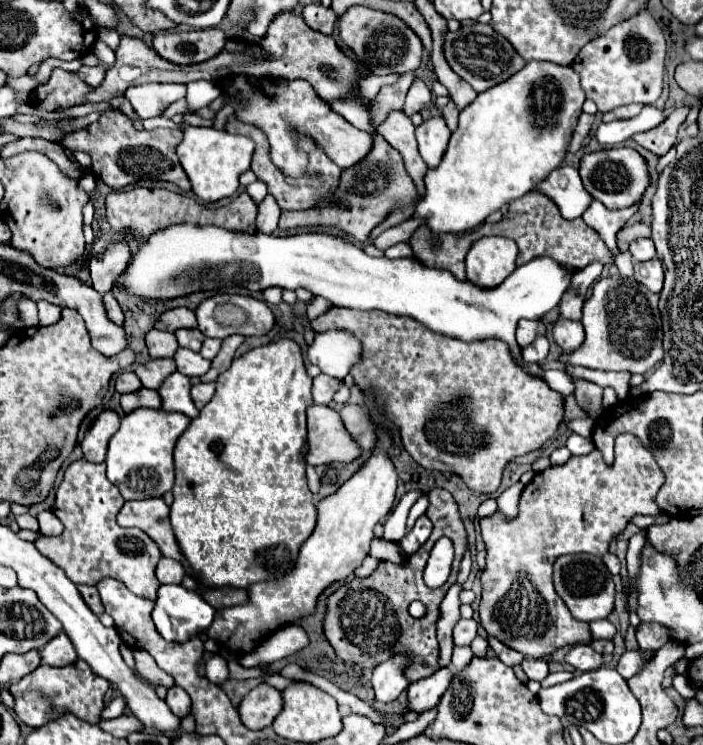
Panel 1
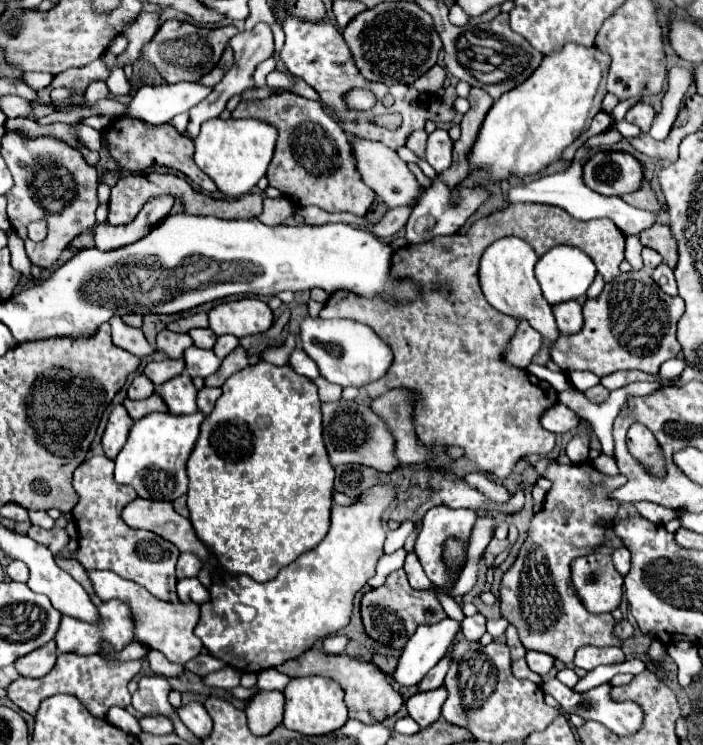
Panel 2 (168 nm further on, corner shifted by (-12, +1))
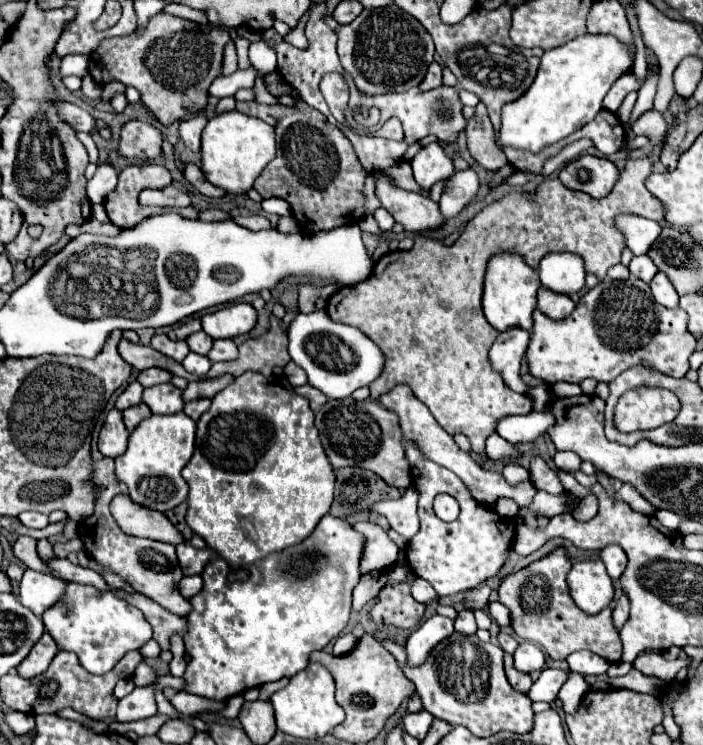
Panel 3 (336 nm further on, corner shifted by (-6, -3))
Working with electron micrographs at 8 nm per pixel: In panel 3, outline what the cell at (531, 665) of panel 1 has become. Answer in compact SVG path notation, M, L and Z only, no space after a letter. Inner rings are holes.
M522 642L514 652L514 664L522 672L534 672L544 668L544 654L538 646L530 642Z

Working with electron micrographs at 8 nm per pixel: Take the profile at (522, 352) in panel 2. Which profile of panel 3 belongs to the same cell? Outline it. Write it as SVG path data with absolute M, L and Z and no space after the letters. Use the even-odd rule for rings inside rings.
M510 328L506 332L500 332L494 346L492 346L492 356L490 364L494 370L502 374L506 384L520 394L528 392L528 386L520 378L520 362L526 354L530 342L530 332L522 328Z

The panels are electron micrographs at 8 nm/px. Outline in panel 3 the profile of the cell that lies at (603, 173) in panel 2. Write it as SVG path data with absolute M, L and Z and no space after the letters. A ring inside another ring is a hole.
M580 156L560 170L560 180L570 190L584 192L592 198L602 198L614 188L618 168L606 158Z

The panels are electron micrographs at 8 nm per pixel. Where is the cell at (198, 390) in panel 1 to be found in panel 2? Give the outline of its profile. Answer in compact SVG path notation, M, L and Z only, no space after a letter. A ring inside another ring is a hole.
M208 386L202 388L198 392L198 408L200 408L200 412L210 414L212 408L214 408L214 404L216 404L216 400L220 398L220 394L222 394L220 388L208 388Z

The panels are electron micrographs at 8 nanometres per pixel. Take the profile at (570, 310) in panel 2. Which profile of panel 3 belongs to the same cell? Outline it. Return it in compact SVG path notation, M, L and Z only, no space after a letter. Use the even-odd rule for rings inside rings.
M544 286L538 290L538 308L540 308L546 316L550 316L550 318L554 318L554 320L560 320L560 318L570 316L572 310L574 310L574 306L576 306L576 304L574 304L566 294L552 292L552 290L544 288Z

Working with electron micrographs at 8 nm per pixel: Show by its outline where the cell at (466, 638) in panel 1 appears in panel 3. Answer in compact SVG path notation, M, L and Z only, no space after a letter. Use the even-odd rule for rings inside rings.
M460 610L458 616L456 616L456 620L454 620L454 630L470 636L470 634L476 632L476 628L478 628L478 626L476 626L474 614L472 614L470 610Z

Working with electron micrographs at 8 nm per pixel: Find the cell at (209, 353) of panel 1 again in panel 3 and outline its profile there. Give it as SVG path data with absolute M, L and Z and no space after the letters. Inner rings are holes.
M214 340L212 350L208 352L208 358L212 362L222 362L222 360L236 360L238 358L238 348L232 340Z

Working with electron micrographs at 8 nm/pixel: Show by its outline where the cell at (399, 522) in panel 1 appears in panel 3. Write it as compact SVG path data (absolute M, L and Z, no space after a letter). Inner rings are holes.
M356 522L354 530L364 536L364 550L360 560L360 574L386 572L398 560L398 546L388 538L388 533L376 524Z

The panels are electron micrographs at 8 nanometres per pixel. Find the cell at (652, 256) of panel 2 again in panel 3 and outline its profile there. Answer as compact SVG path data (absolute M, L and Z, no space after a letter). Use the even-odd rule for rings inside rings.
M634 256L628 268L636 278L640 278L644 282L650 282L654 278L654 274L658 272L658 268L654 266L654 262L648 256Z

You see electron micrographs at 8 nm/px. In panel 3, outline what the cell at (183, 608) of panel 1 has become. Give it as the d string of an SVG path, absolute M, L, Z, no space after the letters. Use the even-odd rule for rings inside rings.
M198 574L196 576L184 576L180 582L180 592L182 592L182 596L188 596L188 598L198 594L200 588L202 588L202 576L198 576Z

